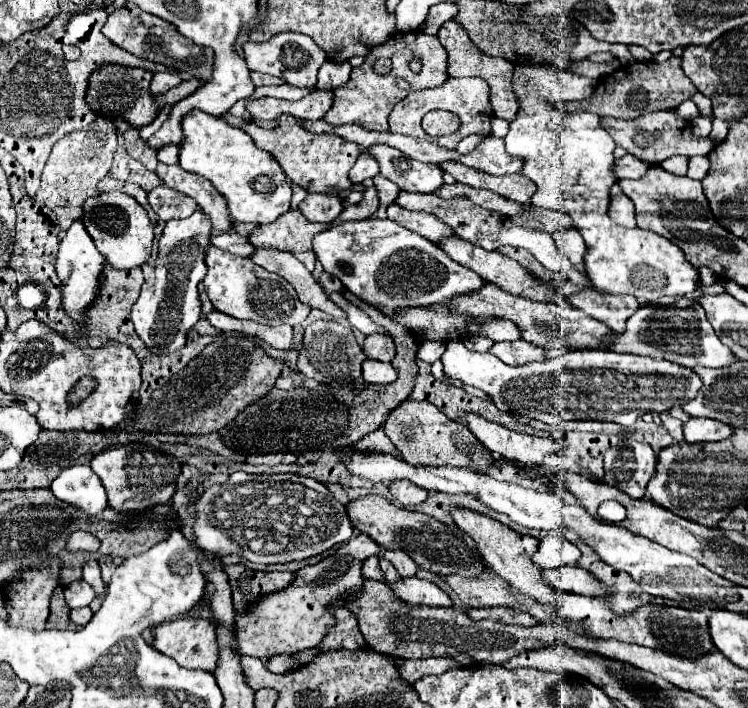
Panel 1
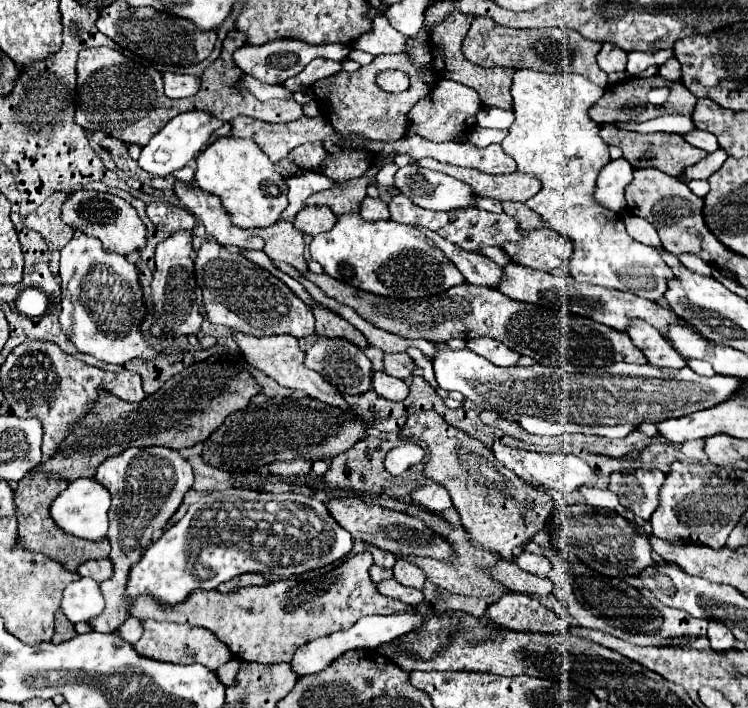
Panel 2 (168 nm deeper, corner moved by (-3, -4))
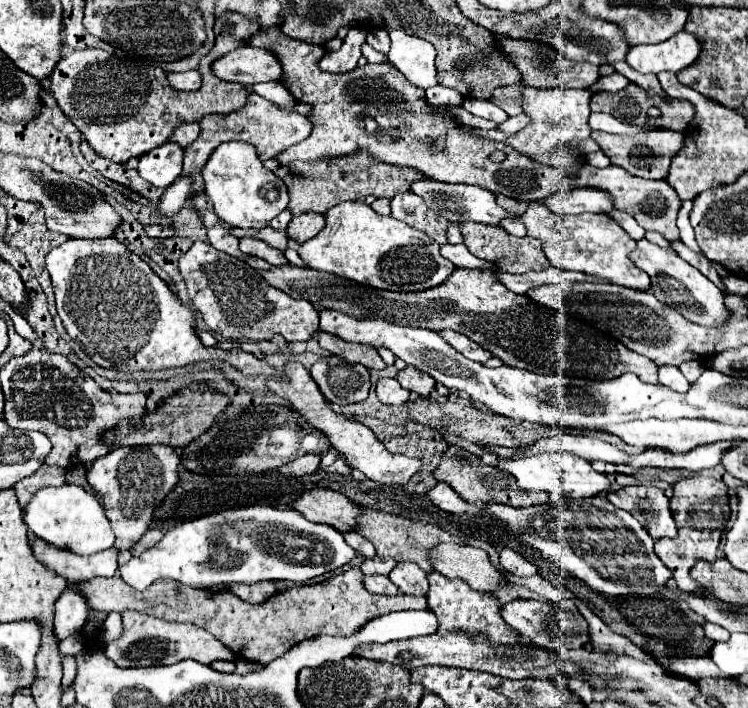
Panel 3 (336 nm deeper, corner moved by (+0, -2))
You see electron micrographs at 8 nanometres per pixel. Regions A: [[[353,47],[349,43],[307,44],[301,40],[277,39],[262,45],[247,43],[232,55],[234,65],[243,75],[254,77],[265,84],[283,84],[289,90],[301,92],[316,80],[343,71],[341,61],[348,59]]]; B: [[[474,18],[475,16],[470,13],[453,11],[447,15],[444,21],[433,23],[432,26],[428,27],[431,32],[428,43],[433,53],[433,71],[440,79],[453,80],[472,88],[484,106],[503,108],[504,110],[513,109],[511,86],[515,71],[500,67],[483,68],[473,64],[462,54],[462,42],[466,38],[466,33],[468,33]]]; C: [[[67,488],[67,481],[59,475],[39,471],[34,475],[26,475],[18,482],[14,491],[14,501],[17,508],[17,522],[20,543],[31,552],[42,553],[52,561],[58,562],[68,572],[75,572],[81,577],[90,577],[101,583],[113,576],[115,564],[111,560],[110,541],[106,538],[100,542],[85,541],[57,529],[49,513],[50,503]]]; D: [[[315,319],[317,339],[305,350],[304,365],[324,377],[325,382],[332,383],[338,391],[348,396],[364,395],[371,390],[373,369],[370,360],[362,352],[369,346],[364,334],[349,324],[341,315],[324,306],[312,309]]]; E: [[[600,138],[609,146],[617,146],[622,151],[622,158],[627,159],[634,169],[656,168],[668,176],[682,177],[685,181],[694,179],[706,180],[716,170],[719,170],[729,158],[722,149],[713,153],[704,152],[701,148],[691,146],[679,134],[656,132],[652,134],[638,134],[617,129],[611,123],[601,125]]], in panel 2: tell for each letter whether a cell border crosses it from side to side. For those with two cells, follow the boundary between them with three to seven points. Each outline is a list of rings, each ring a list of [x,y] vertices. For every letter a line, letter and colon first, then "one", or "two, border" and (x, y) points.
A: two, border (340, 61), (323, 57), (313, 59), (296, 75), (282, 83)
B: one
C: two, border (108, 557), (86, 559), (77, 566), (76, 572)
D: two, border (317, 337), (342, 338), (362, 350)
E: two, border (707, 153), (703, 158), (690, 165), (682, 173), (682, 176)

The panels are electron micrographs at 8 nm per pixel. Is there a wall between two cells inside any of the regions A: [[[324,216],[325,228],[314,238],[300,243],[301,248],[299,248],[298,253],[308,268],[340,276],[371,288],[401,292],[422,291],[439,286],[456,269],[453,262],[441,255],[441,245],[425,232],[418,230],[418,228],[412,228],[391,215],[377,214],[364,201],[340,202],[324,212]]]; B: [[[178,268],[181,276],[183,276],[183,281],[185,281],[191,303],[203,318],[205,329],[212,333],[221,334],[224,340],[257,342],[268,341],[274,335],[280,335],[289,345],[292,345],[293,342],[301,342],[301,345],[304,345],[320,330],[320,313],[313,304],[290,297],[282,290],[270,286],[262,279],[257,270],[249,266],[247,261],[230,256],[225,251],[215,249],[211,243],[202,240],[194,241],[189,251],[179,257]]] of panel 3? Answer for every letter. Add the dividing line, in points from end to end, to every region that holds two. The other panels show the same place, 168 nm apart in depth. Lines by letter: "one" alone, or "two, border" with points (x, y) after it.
A: one
B: one

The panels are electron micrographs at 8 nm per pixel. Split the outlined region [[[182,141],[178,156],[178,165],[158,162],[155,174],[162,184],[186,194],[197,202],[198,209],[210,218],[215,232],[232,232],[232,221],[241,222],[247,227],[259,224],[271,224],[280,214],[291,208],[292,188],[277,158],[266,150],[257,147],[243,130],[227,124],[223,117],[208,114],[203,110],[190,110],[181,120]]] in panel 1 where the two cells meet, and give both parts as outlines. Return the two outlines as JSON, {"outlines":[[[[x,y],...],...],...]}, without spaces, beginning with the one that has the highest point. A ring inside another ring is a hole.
{"outlines":[[[[190,110],[181,120],[182,141],[178,165],[200,174],[227,202],[230,218],[247,227],[271,224],[291,208],[292,188],[277,158],[257,147],[243,130],[227,124],[223,117],[203,110]]],[[[158,162],[155,174],[162,184],[186,194],[197,202],[198,209],[210,218],[215,232],[232,232],[232,218],[230,218],[227,202],[215,187],[200,174],[182,170],[180,165],[168,165]]]]}

